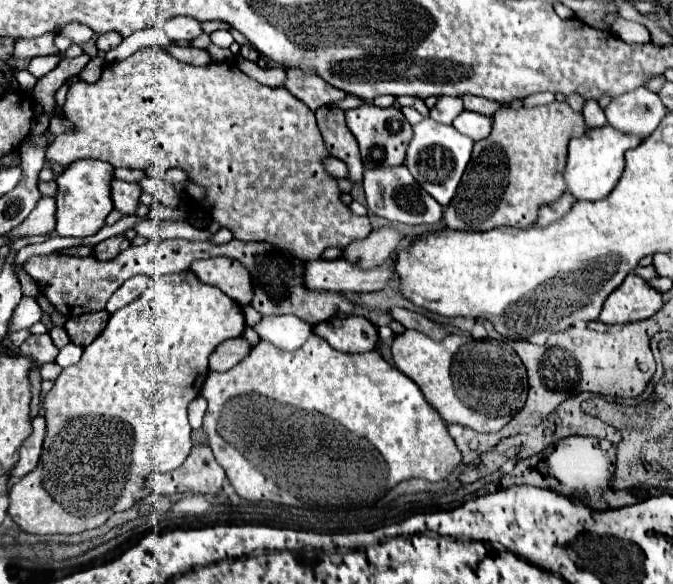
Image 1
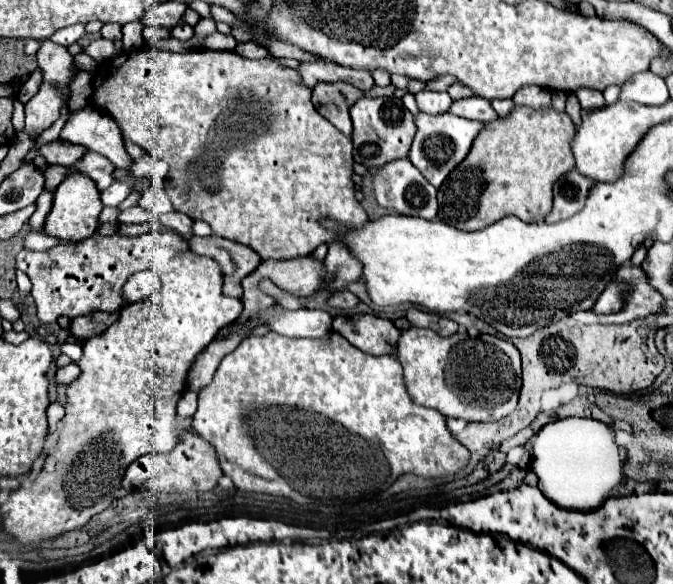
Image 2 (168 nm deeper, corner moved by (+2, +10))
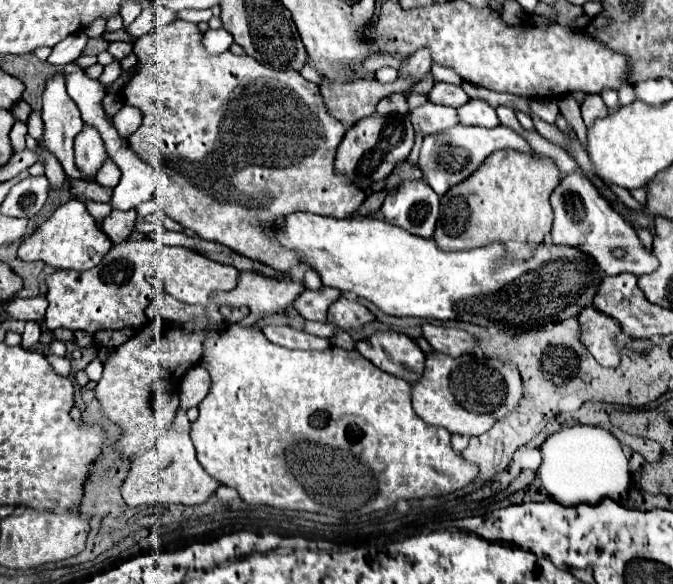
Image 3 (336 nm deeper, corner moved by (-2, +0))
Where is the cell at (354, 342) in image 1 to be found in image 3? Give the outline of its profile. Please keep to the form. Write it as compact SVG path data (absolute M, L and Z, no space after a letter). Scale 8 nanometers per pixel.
M377 332L367 340L357 342L357 352L379 366L383 372L389 372L405 382L413 384L423 374L425 354L405 334L397 332Z

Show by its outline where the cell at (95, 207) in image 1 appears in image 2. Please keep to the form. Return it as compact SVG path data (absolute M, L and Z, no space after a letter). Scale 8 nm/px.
M71 170L67 174L67 178L55 190L53 208L51 208L51 212L49 212L47 220L45 220L43 230L49 236L57 236L57 238L67 240L67 242L85 240L85 238L93 236L93 232L97 230L97 220L99 220L101 210L103 210L103 204L99 200L97 186L85 174L79 174L79 170Z

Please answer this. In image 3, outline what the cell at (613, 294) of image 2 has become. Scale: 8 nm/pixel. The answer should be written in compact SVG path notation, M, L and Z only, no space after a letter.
M583 308L577 316L579 320L579 340L583 346L595 356L601 366L615 366L619 364L619 342L617 334L621 334L621 326L617 320L603 316L595 308Z

